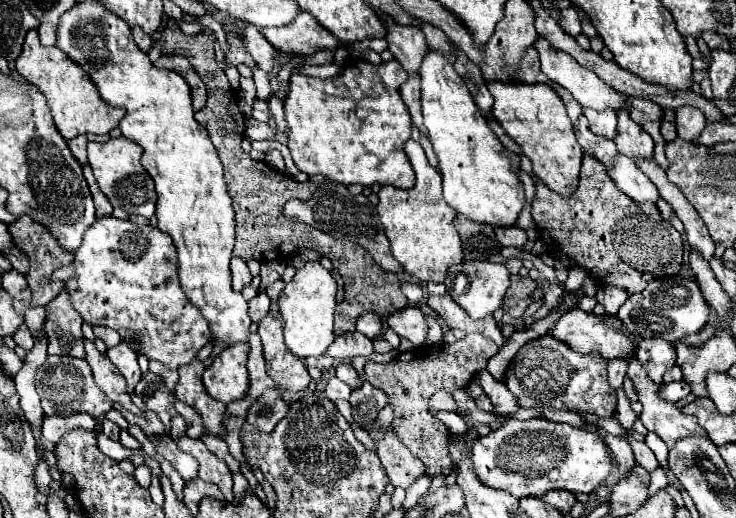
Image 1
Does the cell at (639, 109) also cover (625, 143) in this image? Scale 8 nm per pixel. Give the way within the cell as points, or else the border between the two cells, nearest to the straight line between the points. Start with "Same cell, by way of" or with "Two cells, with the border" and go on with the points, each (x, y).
Two cells, with the border (627, 112), (634, 119), (634, 122), (640, 124), (640, 126), (642, 126), (642, 128), (652, 137), (652, 140), (655, 144), (653, 151), (654, 161)

